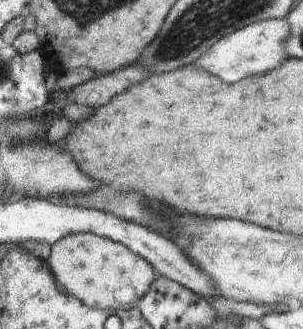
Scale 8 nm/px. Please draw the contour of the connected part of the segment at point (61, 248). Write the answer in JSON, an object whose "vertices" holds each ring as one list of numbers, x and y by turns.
{"vertices":[[90,232,66,235,51,244,47,259,57,282,67,293,98,309,132,309,145,297,154,281,149,261,123,243]]}

